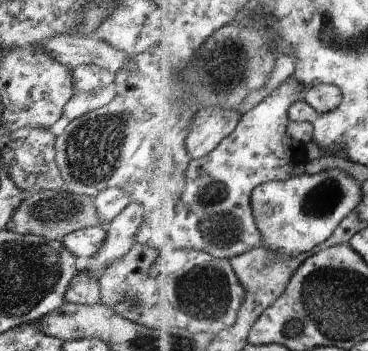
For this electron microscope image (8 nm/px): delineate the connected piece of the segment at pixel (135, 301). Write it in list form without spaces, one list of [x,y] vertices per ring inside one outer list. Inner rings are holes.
[[[142,236],[123,256],[107,263],[97,278],[101,303],[127,321],[133,321],[150,329],[177,326],[175,310],[177,310],[178,296],[172,284],[162,287],[161,283],[153,282],[149,276],[149,267],[157,253],[158,250],[152,249]]]

